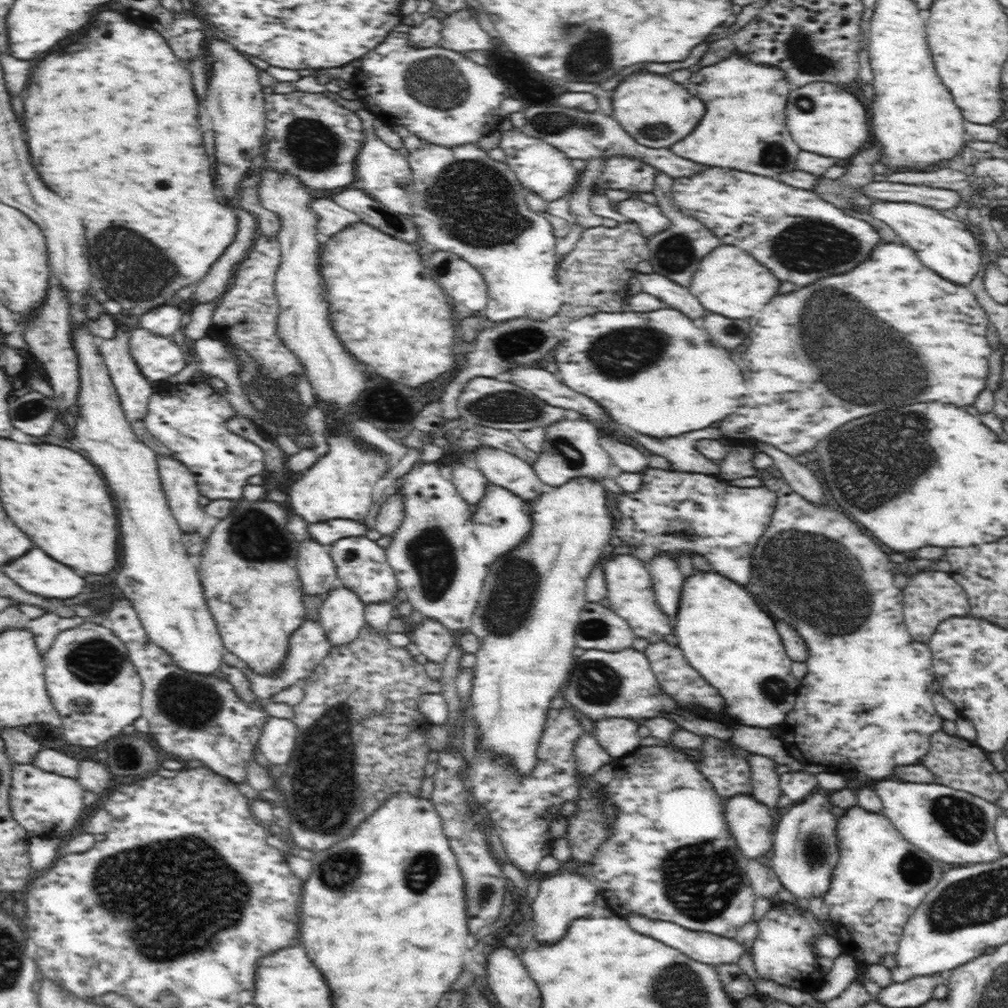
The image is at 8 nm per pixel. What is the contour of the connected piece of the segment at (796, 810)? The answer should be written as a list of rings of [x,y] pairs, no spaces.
[[[817,774],[820,790],[812,794],[806,802],[792,805],[792,808],[780,816],[776,832],[773,832],[772,860],[770,866],[778,874],[778,880],[791,896],[798,900],[814,896],[824,896],[830,888],[832,872],[840,860],[840,846],[837,837],[836,816],[830,812],[828,792],[844,788],[848,782],[844,776],[836,774]]]

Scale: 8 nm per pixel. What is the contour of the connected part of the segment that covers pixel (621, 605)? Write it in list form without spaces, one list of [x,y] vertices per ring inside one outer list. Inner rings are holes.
[[[623,550],[617,551],[616,554],[618,556],[613,555],[603,565],[608,606],[614,608],[614,612],[626,620],[636,637],[645,638],[649,643],[662,641],[664,636],[673,634],[674,625],[670,617],[662,614],[662,610],[658,610],[658,604],[654,602],[652,579],[647,565],[644,566],[644,562],[628,553],[624,555]]]

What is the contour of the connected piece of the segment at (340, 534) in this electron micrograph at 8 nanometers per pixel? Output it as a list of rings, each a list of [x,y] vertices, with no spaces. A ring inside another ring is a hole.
[[[332,520],[332,522],[318,522],[307,526],[310,539],[320,541],[322,545],[330,546],[333,542],[341,538],[358,537],[368,532],[366,524],[360,522],[346,522],[342,520]]]

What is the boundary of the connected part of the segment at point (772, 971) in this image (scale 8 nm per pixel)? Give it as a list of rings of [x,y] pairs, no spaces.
[[[782,902],[773,906],[762,918],[758,920],[758,932],[754,939],[751,954],[753,956],[756,972],[762,979],[772,980],[788,988],[801,989],[804,993],[809,993],[817,986],[817,983],[823,978],[820,973],[822,969],[816,964],[817,955],[814,954],[814,940],[816,936],[824,934],[822,923],[816,919],[816,916],[810,912],[803,913],[796,910],[796,905]]]

